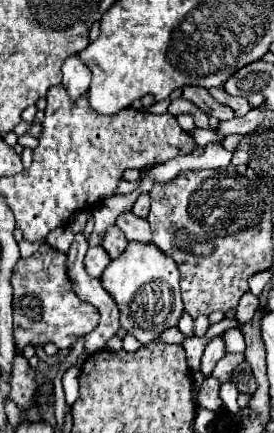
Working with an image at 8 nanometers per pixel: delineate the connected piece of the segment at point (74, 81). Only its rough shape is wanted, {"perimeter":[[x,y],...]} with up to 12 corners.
{"perimeter":[[78,55],[64,61],[62,85],[72,99],[86,93],[90,69]]}

